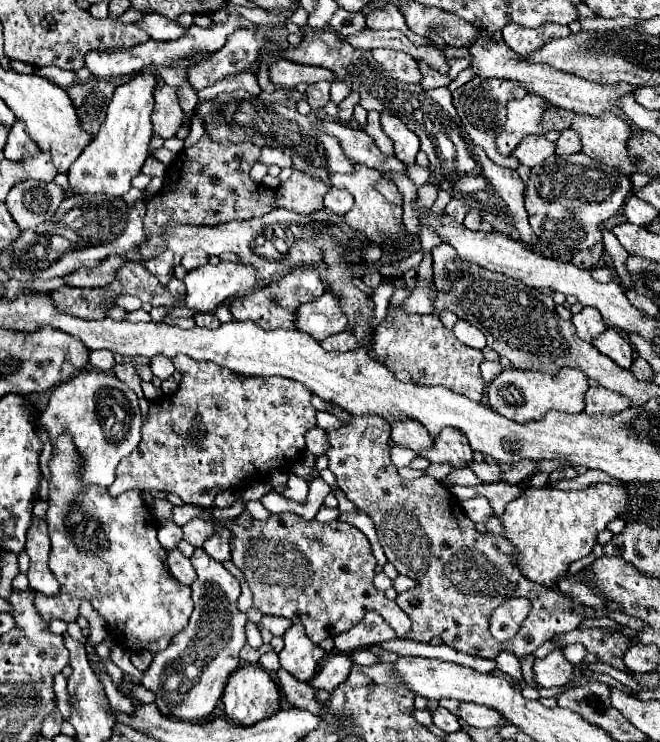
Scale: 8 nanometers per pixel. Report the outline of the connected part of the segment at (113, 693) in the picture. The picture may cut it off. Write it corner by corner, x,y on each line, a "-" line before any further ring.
104,673
104,675
98,675
98,677
100,677
100,681
102,681
104,687
106,687
106,695
108,695
108,701
110,701
110,705
112,705
112,709
118,711
118,713
124,713
124,715
132,715
132,713
134,713
134,705
132,705
132,703
128,705
128,699
112,685
110,675

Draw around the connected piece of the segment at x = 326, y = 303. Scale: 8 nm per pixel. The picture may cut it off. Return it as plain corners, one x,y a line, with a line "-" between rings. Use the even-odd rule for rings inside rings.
326,291
316,301
304,303
300,309
296,309
296,329
308,333
310,337
316,337
316,341
344,331
346,323
348,319
340,309
338,299
334,299
330,291

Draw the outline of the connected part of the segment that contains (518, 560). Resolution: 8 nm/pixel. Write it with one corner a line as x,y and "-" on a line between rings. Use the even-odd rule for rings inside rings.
598,483
592,487
586,487
582,491
560,491
552,487
528,487
524,489
522,497
514,499
512,503
506,505
504,515
500,517
500,523
504,527
504,537
514,545
516,553
510,555
514,565
518,565
520,573
544,587
554,587
560,577
568,573
570,563
586,557
592,547
596,545
596,537
600,531
606,529
610,521
614,521
626,507
626,485
608,485
608,483

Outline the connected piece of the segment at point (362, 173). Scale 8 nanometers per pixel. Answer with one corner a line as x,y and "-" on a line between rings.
356,165
356,171
354,173
348,173
348,175
342,175
342,173
334,173
330,177
330,183
332,187
336,189
346,189
354,195
356,203
354,207
344,215
344,221
350,229
354,231
360,231
370,243
376,243
380,245
382,249
392,249
394,245
398,245
402,239
404,239
404,225
402,225
402,209
400,207
394,207
390,205
376,189
376,181
382,177
380,171
376,169
370,169
366,165

